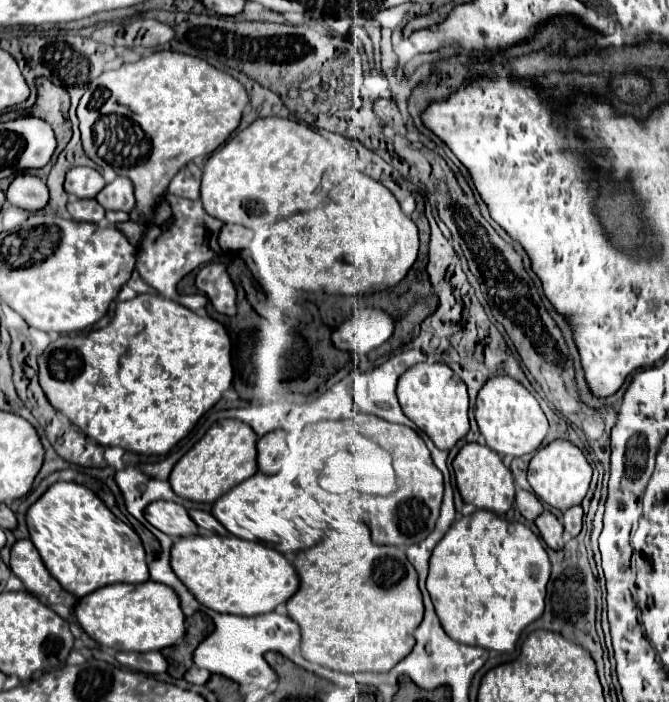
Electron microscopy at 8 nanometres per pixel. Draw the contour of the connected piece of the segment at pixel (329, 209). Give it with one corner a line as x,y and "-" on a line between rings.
355,172
331,190
325,204
271,226
267,254
293,288
327,294
365,294
401,282
419,254
419,228
381,182

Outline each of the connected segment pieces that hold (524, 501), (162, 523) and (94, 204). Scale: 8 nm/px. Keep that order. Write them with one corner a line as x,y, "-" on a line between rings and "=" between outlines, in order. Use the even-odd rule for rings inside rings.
519,488
515,502
517,502
519,512
521,512
527,520
531,520
531,522
543,512
543,506
541,506
539,498
537,498
533,492
527,492
527,490
521,490
521,488
=
157,500
157,502
149,504
145,510
145,518
155,528
159,528
161,532
165,532
171,538
193,536
199,530
181,504
167,502
167,500
=
77,200
73,204
67,204
67,212
71,214
73,220
83,220
93,224
97,224
105,216
105,210
97,200

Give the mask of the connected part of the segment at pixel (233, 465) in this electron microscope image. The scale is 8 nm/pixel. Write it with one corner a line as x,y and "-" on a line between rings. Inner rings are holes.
239,420
215,422
205,436
175,464
171,472
171,486
175,494
193,500
213,504
217,498
227,494
233,486
241,484
257,472
257,434

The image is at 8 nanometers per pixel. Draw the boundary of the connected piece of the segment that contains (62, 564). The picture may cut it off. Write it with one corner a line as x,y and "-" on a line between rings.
55,482
27,512
27,526
31,540
35,548
39,550
43,564
47,570
57,578
57,582
77,598
83,598
97,588
103,588
107,584
115,582
127,582
127,584
139,584
149,580
145,550
141,544
141,538
137,532
125,524
123,520
117,520
115,514
91,492
89,488
75,484
75,482

